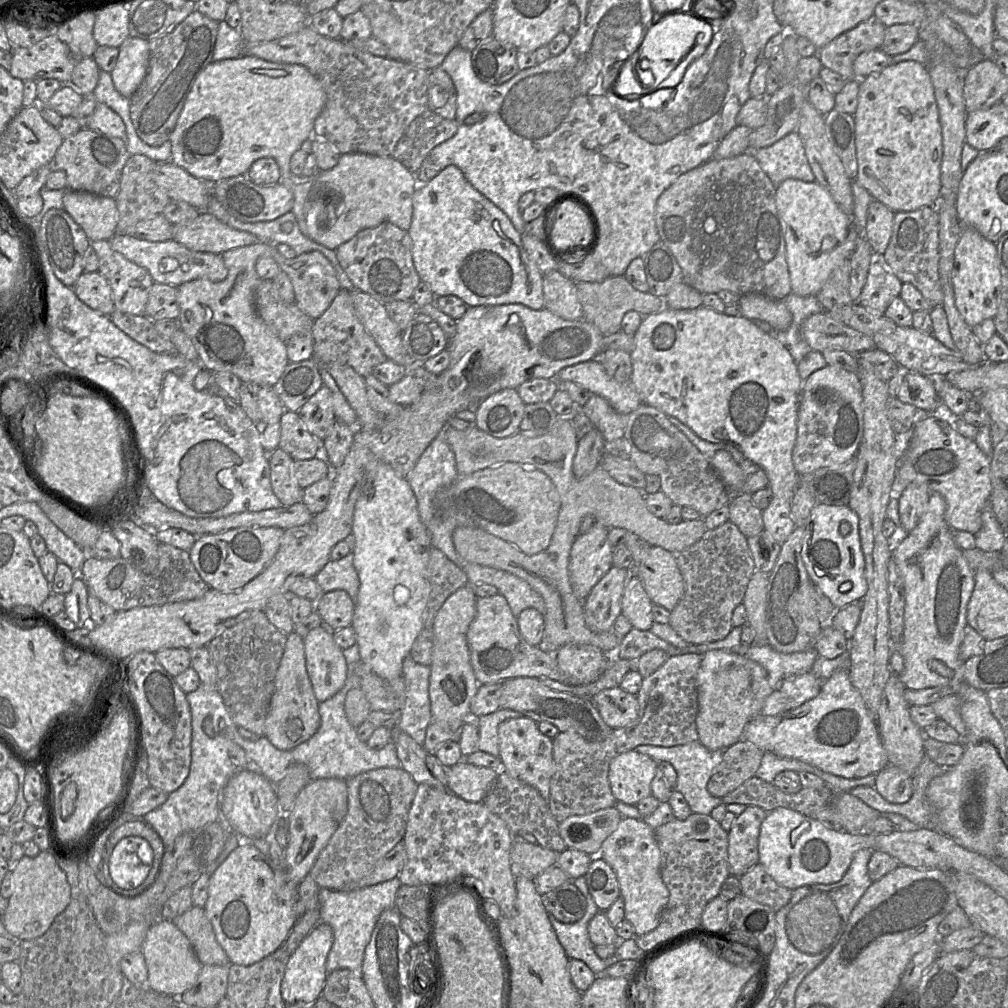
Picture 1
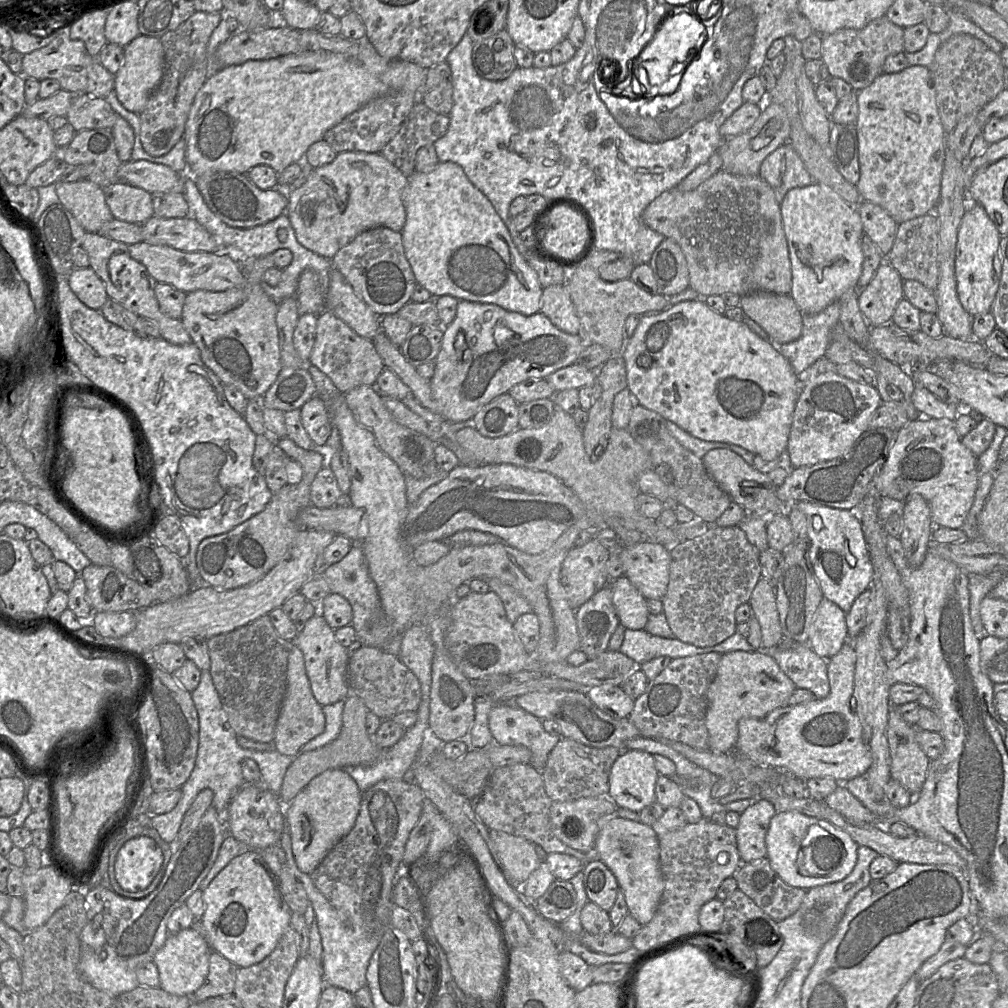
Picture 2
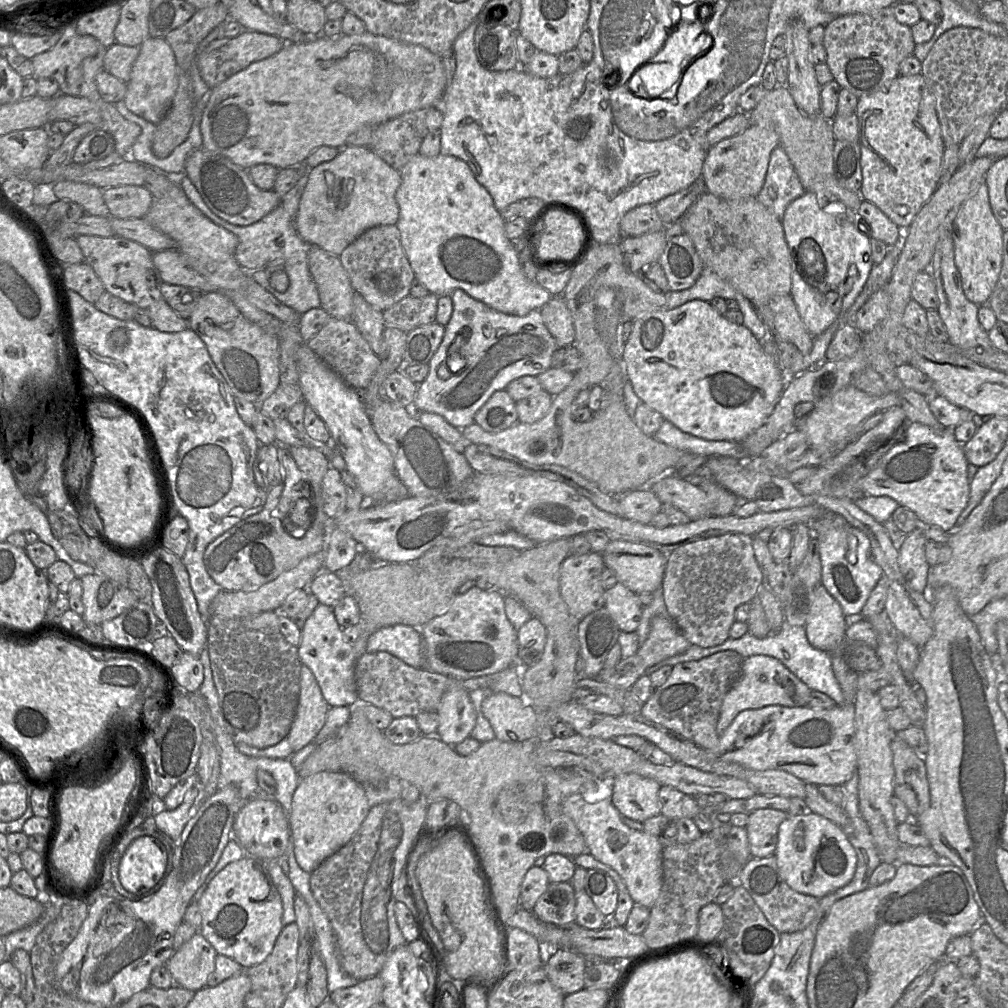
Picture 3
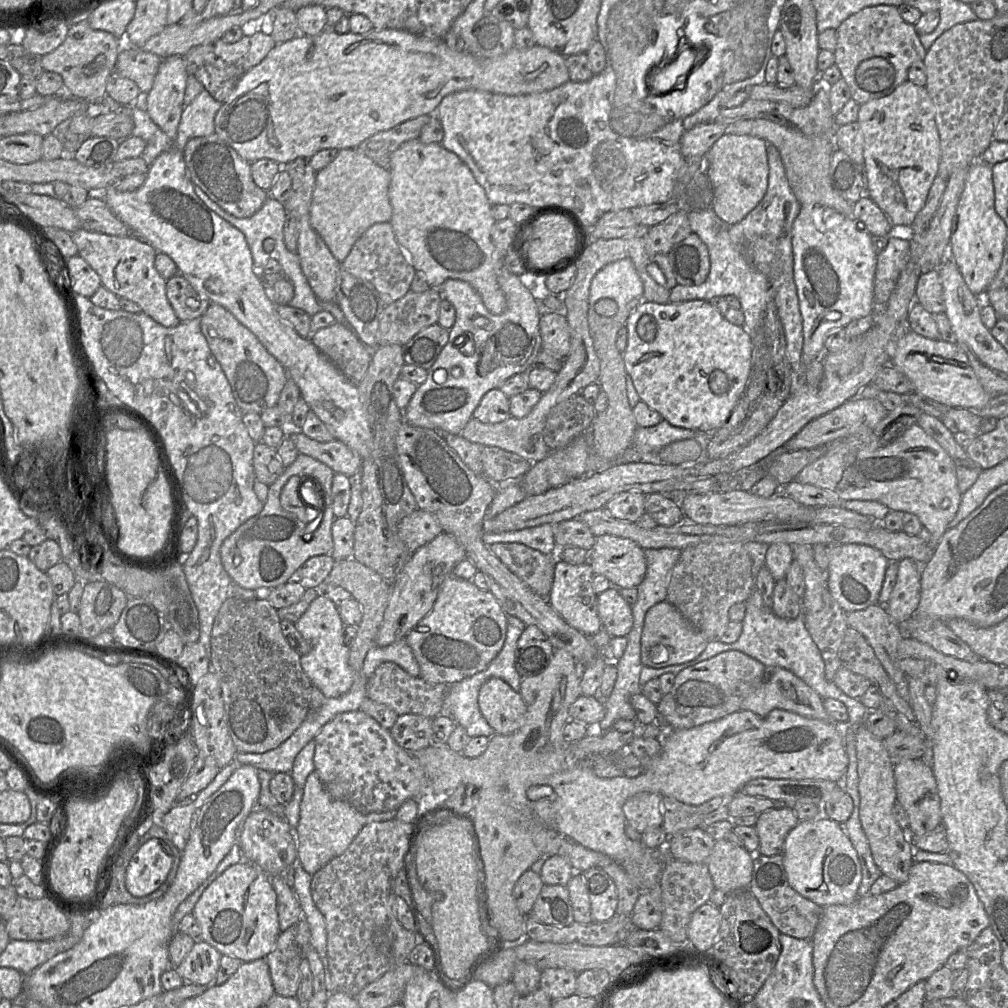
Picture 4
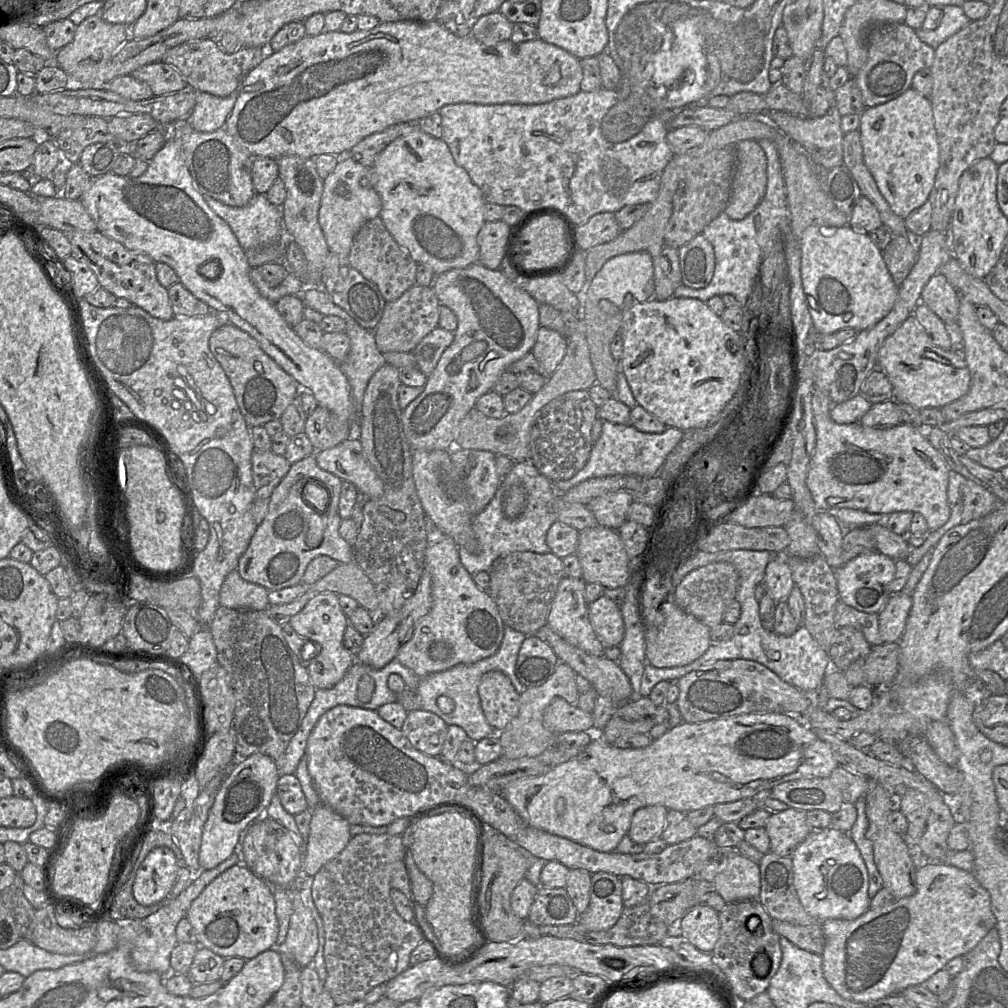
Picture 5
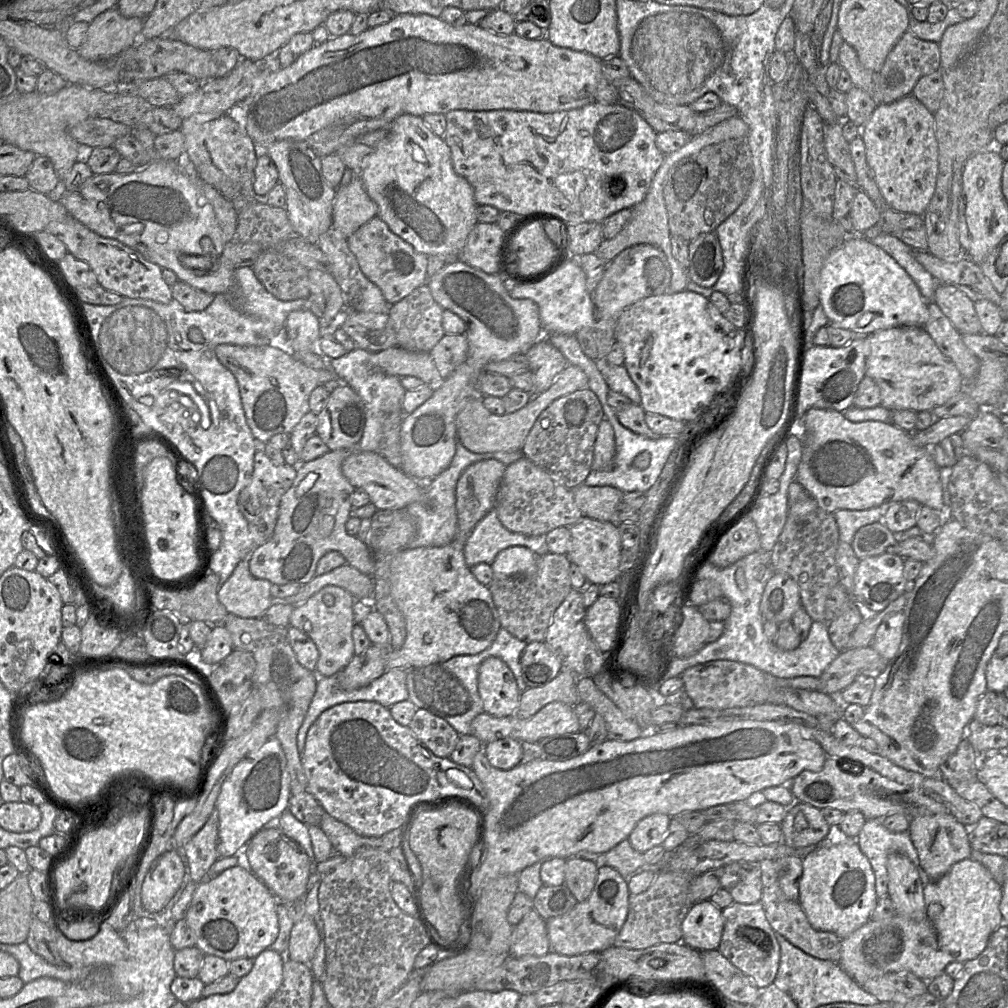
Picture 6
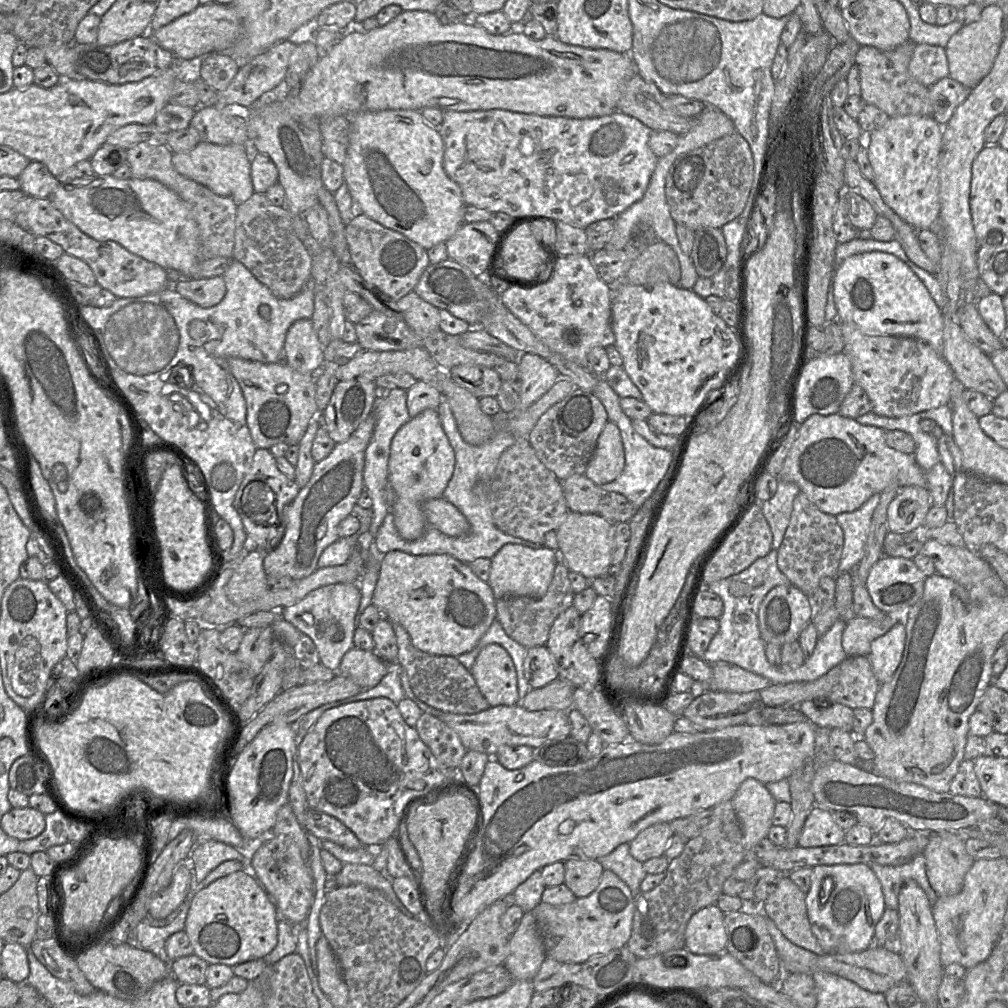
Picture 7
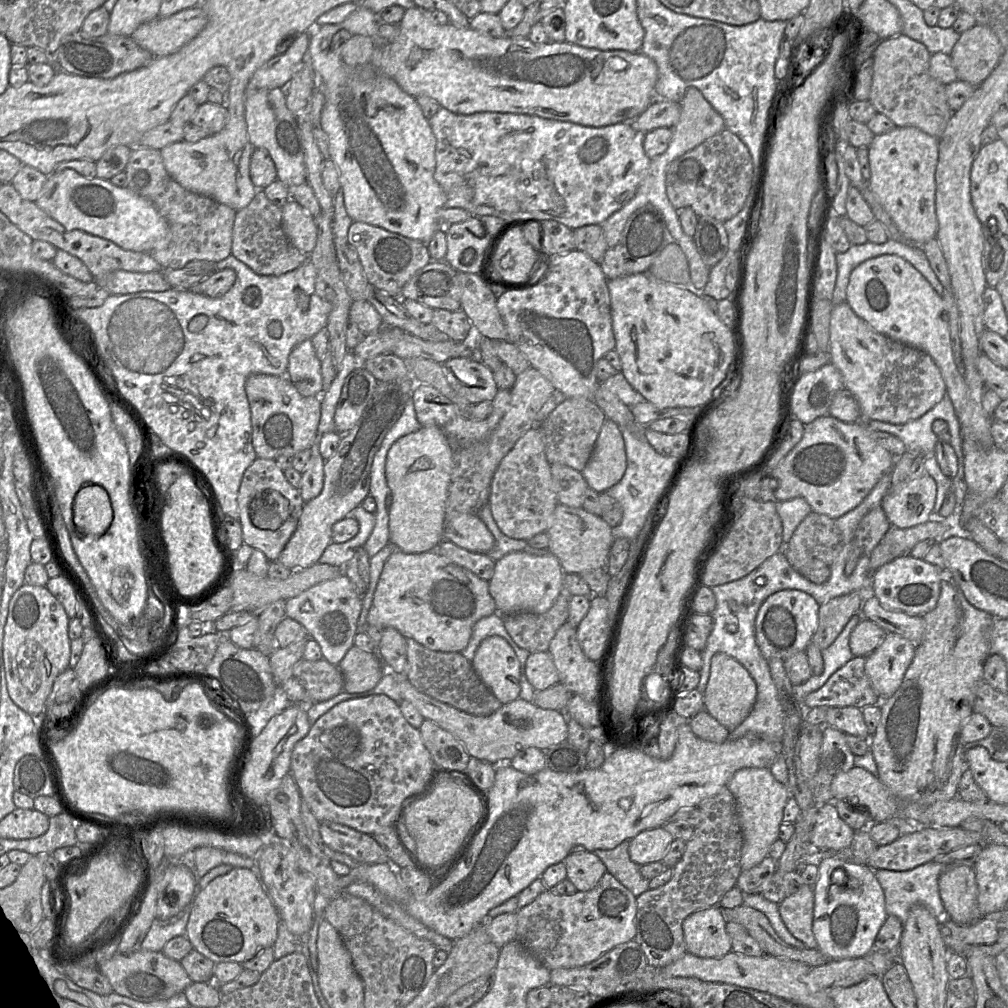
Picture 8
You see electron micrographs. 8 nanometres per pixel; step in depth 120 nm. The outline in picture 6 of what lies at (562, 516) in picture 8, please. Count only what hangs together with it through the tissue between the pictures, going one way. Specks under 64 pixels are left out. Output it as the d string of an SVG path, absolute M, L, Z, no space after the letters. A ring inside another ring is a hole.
M583 516L570 527L569 561L577 565L588 583L605 585L618 580L621 576L621 542L618 525L613 522L603 522Z

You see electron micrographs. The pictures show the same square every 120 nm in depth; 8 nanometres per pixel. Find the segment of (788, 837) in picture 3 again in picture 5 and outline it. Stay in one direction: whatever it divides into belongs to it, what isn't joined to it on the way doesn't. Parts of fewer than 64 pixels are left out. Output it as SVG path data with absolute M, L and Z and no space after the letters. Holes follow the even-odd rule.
M832 826L813 829L792 857L793 883L805 911L818 921L853 920L870 908L869 876L859 849L848 833Z

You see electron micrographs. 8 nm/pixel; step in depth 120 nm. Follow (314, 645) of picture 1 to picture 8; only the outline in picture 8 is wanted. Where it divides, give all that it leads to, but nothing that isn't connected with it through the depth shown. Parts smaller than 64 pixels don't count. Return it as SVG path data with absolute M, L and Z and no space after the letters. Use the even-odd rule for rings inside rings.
M342 572L334 579L316 584L300 595L286 600L286 617L299 622L307 634L318 642L323 658L337 666L354 645L355 635L360 630L358 619L362 610L362 597Z

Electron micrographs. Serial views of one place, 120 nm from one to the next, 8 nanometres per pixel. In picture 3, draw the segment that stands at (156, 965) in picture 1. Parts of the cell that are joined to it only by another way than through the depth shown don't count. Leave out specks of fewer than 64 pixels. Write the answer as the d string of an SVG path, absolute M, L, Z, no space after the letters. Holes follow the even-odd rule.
M198 931L189 941L175 950L165 964L175 985L197 992L206 987L215 970L217 952Z

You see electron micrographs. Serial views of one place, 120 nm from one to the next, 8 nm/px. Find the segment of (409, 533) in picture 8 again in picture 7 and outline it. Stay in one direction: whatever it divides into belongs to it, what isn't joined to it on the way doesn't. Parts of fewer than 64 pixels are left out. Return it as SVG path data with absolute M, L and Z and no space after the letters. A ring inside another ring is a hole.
M426 409L396 432L390 447L389 484L393 490L391 512L394 524L403 539L413 541L423 535L428 522L422 511L422 503L443 498L454 468L454 450L442 428L437 410Z

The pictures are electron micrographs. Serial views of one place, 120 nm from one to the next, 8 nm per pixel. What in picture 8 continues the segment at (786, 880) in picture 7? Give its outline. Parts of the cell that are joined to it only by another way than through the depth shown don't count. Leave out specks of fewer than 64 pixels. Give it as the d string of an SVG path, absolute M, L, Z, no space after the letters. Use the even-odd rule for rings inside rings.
M804 885L779 903L779 913L789 932L809 949L817 949L812 931L814 913L813 888Z

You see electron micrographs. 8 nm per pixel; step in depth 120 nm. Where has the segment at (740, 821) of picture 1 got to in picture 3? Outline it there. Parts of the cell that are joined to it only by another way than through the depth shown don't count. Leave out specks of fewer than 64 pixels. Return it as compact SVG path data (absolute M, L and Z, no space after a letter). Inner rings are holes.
M770 808L758 809L748 814L747 831L751 858L766 858L774 855L778 828L789 816L788 813Z

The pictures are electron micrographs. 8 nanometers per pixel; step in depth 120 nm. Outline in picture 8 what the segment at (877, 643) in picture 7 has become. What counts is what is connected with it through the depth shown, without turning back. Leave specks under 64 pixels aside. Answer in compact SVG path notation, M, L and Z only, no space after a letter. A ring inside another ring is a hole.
M887 633L879 646L865 658L865 674L881 700L891 697L902 683L904 674L909 667L915 652L915 645L908 639L895 634Z

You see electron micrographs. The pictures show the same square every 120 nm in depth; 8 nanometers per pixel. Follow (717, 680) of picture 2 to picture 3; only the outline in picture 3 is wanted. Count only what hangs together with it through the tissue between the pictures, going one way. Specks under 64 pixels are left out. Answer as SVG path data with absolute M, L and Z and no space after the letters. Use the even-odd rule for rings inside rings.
M766 655L744 658L741 673L725 695L717 721L718 736L732 723L738 713L744 710L760 709L770 705L784 707L806 707L811 689L790 672L778 659Z

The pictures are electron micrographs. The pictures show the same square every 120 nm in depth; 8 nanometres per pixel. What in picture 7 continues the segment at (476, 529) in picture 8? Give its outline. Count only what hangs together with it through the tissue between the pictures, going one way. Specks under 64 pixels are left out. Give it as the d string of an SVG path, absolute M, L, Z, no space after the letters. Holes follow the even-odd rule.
M444 498L424 501L422 511L428 525L437 528L448 536L459 537L470 531L470 524L466 517Z

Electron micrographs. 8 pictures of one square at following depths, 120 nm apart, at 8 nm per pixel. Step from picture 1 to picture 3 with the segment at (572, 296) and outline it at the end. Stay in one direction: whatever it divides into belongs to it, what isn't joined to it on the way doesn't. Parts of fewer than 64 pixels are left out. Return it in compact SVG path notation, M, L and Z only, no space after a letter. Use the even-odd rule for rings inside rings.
M561 295L552 298L540 309L543 321L559 348L573 345L575 329L570 310Z

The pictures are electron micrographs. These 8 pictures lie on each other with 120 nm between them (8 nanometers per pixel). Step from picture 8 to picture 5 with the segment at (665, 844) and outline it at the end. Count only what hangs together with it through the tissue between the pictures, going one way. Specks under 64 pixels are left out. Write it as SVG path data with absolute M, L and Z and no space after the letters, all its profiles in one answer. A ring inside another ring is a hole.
M662 805L638 809L632 816L629 837L643 845L660 838L667 824L667 813L668 809Z

